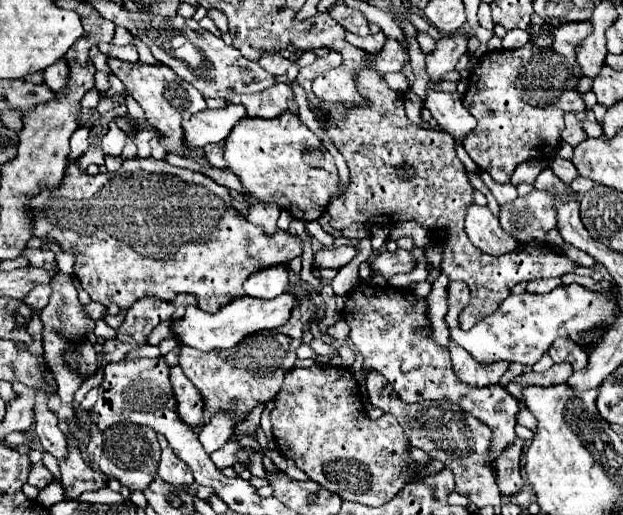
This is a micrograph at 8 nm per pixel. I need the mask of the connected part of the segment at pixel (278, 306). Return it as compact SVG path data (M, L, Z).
M301 284L293 286L291 292L283 292L271 300L263 300L263 298L253 298L253 296L243 296L239 300L233 300L231 304L225 304L219 312L209 314L203 312L195 306L189 306L185 316L181 320L175 320L175 332L177 338L181 338L187 346L193 346L197 350L209 352L213 348L231 348L237 342L241 342L245 336L261 332L261 330L275 330L283 324L287 324L287 320L291 318L291 310L303 302L303 300L311 300L311 292L307 288L303 288Z

